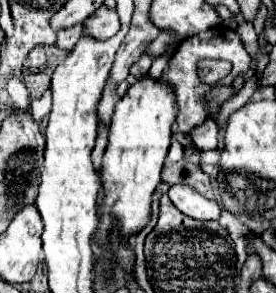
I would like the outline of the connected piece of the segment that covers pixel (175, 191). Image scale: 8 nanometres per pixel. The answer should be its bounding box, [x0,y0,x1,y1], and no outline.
[168,185,222,221]

